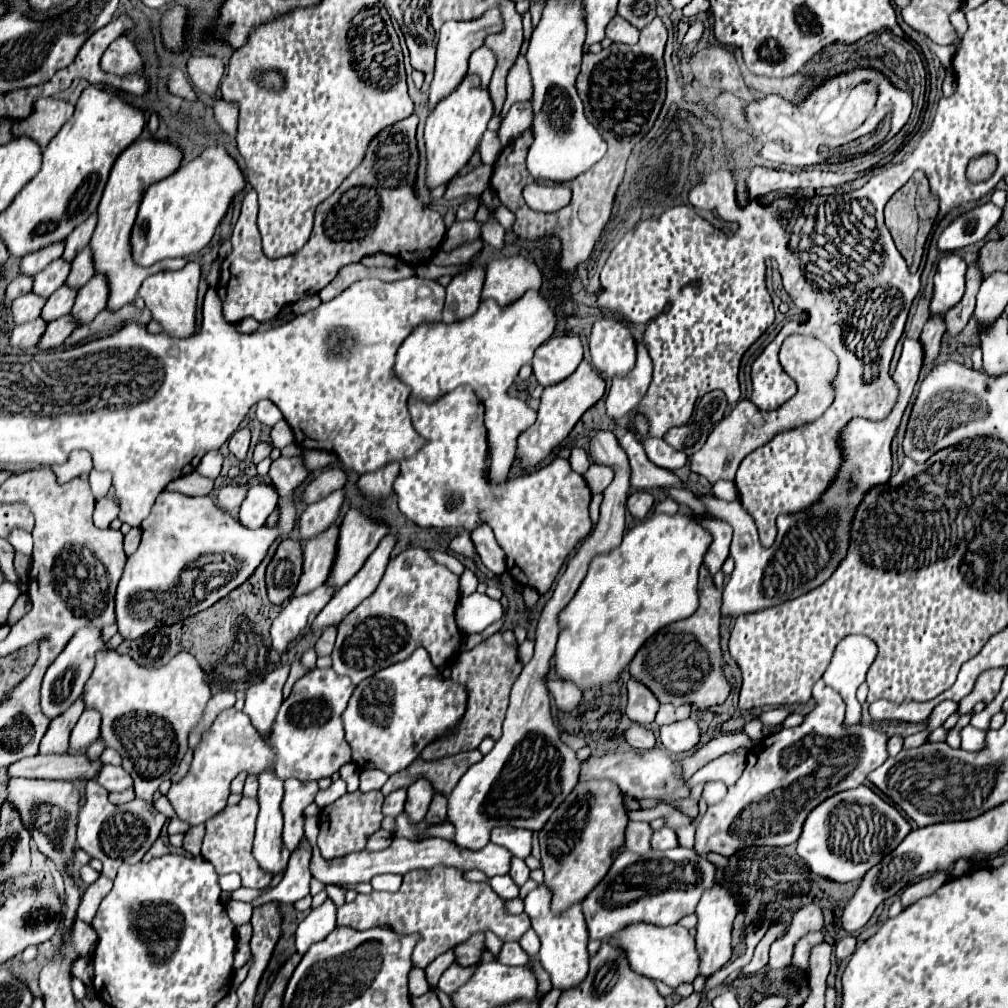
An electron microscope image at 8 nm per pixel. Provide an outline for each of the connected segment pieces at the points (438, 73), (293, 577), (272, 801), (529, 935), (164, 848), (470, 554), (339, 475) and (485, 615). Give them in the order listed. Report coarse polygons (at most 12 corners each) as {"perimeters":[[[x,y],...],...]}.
{"perimeters":[[[489,8],[439,32],[429,108],[457,88],[469,56],[503,30]],[[283,540],[267,566],[269,600],[287,604],[303,574],[303,548]],[[259,776],[253,856],[265,872],[287,868],[283,782]],[[533,930],[521,936],[519,944],[531,958],[539,952]],[[158,838],[145,854],[142,861],[169,853],[168,845]],[[471,534],[453,538],[449,548],[455,554],[475,560]],[[327,468],[307,486],[307,504],[347,484],[343,468]],[[475,592],[461,596],[455,624],[477,634],[503,616],[501,602]]]}

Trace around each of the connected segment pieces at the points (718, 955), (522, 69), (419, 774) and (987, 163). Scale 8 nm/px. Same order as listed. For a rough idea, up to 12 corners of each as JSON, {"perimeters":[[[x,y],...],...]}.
{"perimeters":[[[713,884],[697,904],[701,974],[731,958],[737,902]],[[519,53],[506,78],[507,96],[501,116],[511,106],[529,101],[532,83],[529,66]],[[479,750],[445,760],[417,758],[389,776],[383,796],[409,788],[419,778],[437,794],[449,796],[461,776],[479,760]],[[993,156],[969,164],[971,180],[983,180],[993,172]]]}

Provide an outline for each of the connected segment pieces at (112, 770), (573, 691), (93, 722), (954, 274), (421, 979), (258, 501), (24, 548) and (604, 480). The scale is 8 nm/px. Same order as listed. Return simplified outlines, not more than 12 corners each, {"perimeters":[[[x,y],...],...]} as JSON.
{"perimeters":[[[105,764],[97,782],[109,792],[133,788],[121,766]],[[551,666],[546,686],[559,710],[573,710],[581,690],[559,680]],[[85,708],[71,732],[71,750],[99,738],[101,714]],[[941,256],[931,314],[943,316],[965,292],[967,264]],[[419,968],[409,972],[409,996],[429,992],[425,972]],[[257,484],[241,504],[239,520],[261,528],[277,506],[271,484]],[[13,528],[7,540],[17,552],[31,556],[31,532]],[[597,466],[585,474],[593,494],[601,494],[613,480],[611,466]]]}

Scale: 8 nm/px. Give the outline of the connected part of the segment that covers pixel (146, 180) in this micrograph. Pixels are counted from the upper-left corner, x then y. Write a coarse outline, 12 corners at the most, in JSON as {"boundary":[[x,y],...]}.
{"boundary":[[169,140],[133,142],[115,160],[91,244],[111,286],[133,302],[159,268],[133,262],[143,192],[181,166]]}

